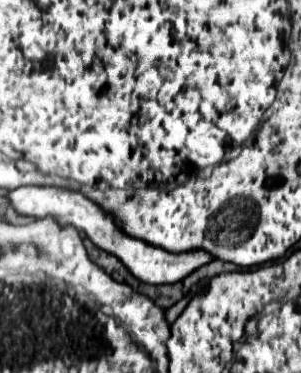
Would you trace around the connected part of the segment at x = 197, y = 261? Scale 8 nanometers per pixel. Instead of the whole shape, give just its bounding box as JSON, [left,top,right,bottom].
[7,187,215,285]

